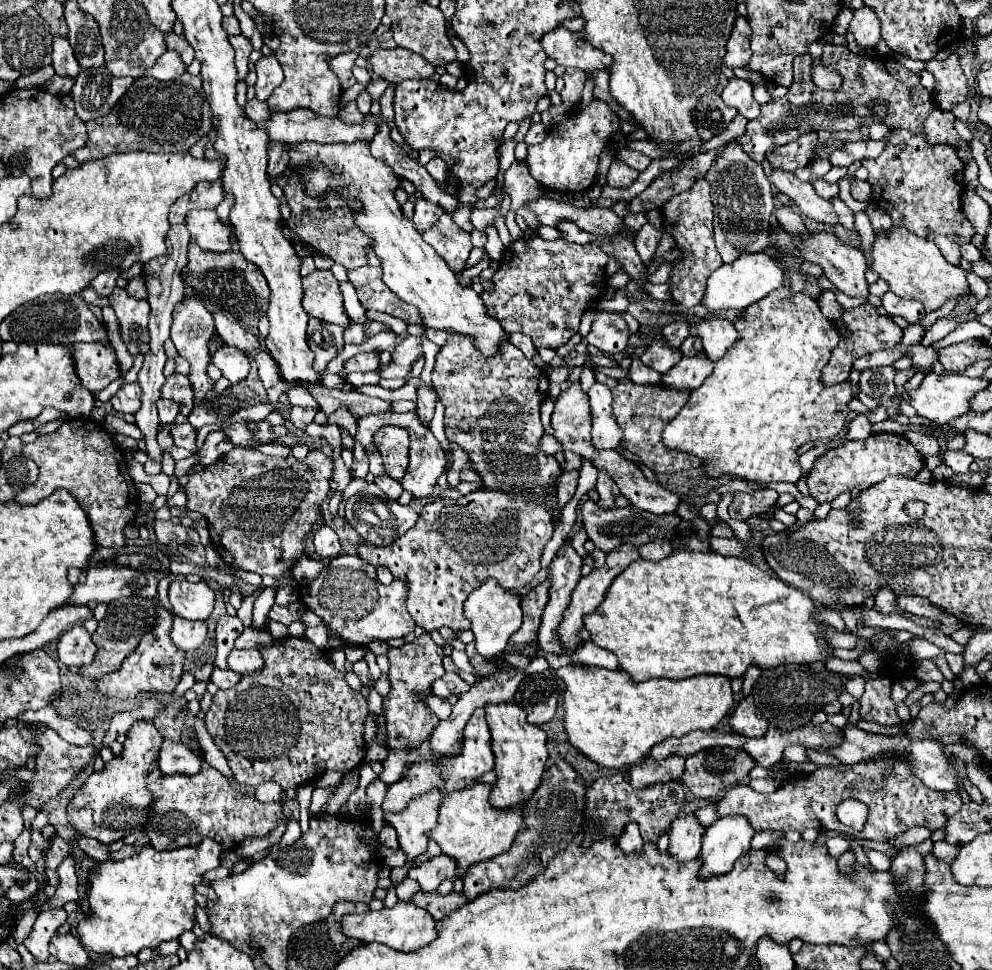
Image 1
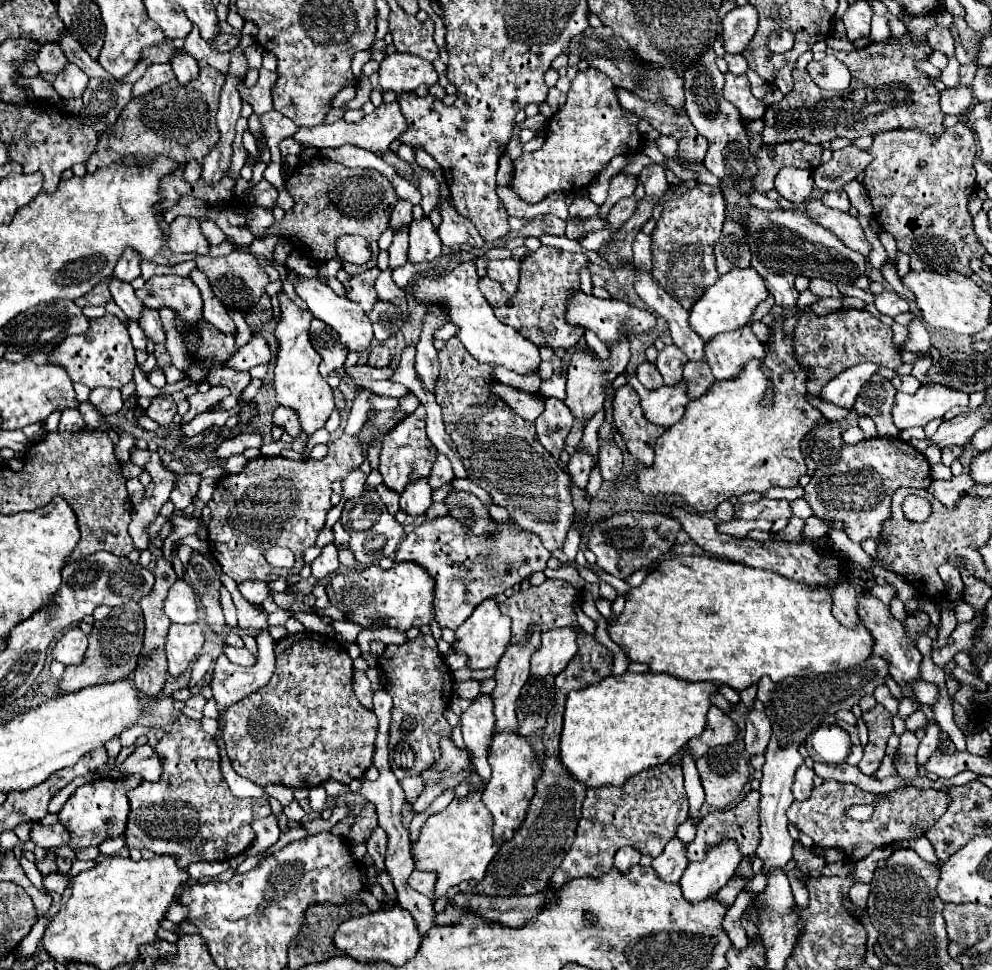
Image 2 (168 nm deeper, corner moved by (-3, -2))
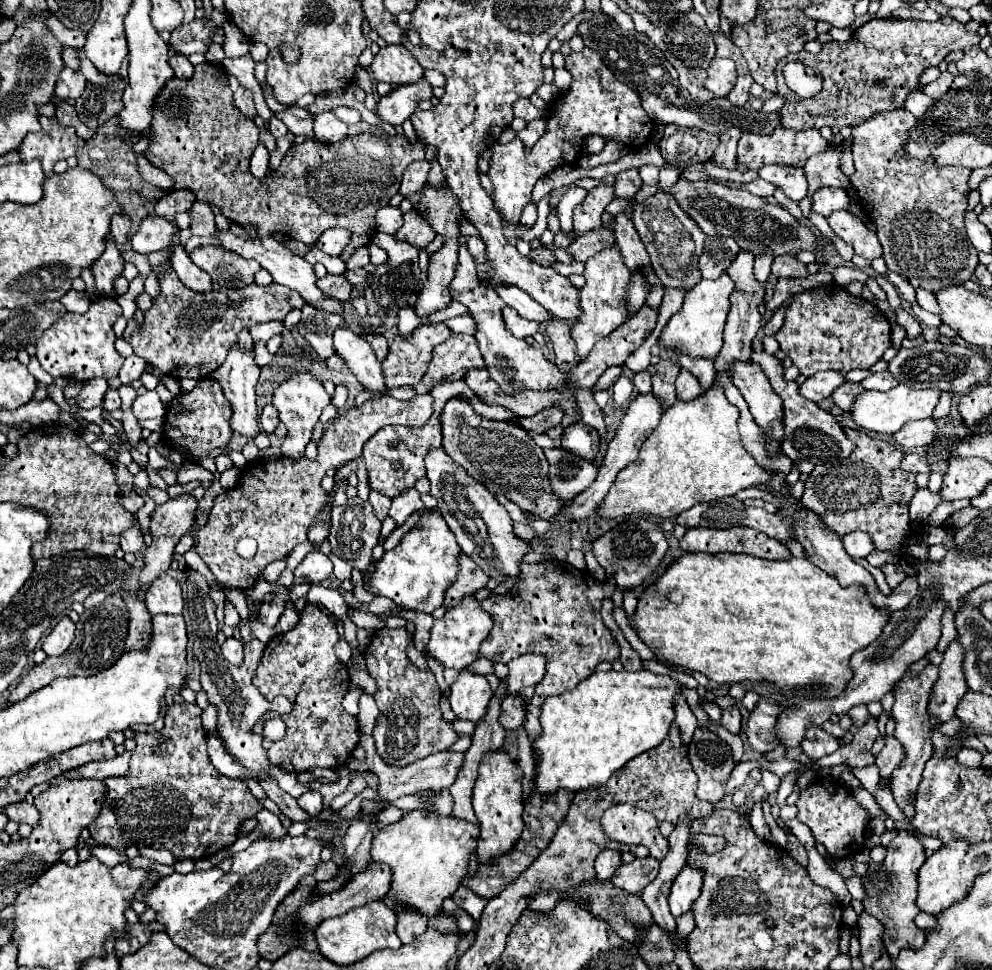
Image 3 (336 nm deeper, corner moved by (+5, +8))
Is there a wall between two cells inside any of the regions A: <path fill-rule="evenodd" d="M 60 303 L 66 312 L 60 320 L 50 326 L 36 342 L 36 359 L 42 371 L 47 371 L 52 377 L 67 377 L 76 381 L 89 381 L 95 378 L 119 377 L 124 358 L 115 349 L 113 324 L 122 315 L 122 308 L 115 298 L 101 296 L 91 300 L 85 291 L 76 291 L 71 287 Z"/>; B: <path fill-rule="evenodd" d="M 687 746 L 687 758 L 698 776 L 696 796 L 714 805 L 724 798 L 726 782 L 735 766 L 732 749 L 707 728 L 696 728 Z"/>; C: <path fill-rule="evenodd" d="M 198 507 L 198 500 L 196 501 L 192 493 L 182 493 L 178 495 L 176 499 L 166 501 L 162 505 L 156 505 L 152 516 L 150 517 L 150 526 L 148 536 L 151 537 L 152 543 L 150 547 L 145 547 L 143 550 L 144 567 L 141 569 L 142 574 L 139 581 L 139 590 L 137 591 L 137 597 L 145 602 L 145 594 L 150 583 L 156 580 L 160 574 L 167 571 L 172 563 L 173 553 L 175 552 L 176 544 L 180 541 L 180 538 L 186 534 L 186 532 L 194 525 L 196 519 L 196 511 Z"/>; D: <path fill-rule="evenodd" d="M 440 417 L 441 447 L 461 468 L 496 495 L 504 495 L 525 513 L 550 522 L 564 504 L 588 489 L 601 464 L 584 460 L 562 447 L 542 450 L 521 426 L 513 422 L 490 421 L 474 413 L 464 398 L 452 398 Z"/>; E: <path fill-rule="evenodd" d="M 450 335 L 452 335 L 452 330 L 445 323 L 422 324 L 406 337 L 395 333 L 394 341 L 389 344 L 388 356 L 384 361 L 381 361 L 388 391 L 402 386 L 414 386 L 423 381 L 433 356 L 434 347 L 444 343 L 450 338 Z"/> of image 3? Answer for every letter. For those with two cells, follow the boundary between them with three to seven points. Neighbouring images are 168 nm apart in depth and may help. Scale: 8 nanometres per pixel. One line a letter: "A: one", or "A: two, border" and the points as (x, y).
A: two, border (91, 300), (89, 307), (84, 312), (67, 312)
B: one
C: one
D: two, border (544, 450), (543, 454), (548, 465), (546, 474), (550, 490), (563, 504)
E: one

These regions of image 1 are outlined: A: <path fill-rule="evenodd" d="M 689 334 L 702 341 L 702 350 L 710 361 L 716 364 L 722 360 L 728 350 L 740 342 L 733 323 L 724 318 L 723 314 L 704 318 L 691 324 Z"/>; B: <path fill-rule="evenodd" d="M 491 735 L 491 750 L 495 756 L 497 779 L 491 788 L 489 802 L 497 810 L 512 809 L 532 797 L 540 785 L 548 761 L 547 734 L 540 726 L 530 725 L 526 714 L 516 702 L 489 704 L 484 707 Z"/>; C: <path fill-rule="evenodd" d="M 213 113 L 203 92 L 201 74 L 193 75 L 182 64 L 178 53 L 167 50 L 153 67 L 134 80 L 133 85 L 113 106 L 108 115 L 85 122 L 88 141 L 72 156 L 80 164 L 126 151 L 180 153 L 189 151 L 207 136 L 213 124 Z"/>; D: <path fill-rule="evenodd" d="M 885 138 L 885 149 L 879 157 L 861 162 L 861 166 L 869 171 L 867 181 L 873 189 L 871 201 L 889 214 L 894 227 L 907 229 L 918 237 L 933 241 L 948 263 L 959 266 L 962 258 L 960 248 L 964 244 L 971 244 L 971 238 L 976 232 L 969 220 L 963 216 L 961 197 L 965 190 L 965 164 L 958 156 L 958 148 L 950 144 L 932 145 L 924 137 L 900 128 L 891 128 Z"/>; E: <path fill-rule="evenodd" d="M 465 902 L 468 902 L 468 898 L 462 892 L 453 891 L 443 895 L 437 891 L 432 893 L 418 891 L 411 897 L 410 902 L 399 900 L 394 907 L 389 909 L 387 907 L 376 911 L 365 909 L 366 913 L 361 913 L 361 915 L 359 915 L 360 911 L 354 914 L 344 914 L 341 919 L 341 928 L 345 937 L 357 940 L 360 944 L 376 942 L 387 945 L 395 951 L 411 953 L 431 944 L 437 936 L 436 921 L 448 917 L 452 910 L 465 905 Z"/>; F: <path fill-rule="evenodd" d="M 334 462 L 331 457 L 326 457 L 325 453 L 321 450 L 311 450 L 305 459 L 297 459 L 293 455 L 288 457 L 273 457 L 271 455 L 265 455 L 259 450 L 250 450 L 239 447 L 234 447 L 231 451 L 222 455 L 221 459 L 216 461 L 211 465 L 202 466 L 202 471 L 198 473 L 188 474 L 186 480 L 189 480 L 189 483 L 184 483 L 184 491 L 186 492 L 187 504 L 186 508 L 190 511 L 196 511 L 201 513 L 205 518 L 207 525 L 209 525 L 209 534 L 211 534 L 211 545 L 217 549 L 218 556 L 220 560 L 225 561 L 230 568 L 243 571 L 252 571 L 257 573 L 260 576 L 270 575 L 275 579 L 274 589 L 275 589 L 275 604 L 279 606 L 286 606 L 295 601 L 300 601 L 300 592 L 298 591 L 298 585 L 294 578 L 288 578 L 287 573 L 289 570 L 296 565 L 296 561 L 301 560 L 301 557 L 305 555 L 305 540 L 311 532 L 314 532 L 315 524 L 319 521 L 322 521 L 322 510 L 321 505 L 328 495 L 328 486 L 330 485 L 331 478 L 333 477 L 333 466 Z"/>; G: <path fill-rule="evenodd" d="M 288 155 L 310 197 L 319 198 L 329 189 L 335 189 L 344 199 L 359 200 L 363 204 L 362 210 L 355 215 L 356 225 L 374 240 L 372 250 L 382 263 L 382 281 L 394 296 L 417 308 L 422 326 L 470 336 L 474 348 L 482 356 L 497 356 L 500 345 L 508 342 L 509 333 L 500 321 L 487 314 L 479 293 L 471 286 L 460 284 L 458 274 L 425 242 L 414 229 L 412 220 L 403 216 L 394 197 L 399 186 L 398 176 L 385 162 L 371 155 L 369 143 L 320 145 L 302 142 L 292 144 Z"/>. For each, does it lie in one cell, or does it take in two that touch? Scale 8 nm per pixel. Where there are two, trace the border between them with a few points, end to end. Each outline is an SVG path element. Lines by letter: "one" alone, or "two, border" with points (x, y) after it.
A: one
B: one
C: two, border (186, 71), (175, 79), (170, 80), (162, 81), (152, 77), (142, 78)
D: one
E: two, border (410, 902), (421, 906), (436, 920)
F: one
G: one

